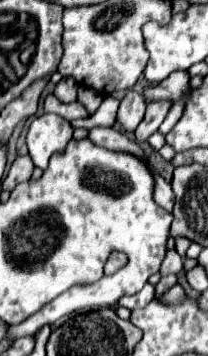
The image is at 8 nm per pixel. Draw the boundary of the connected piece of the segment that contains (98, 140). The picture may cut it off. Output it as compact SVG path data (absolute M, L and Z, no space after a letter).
M94 128L90 130L88 136L96 146L102 146L106 150L114 150L114 152L126 152L126 154L134 154L136 158L142 158L142 162L146 162L144 158L144 150L138 146L138 142L130 140L128 136L124 136L122 132L114 130L114 128Z

